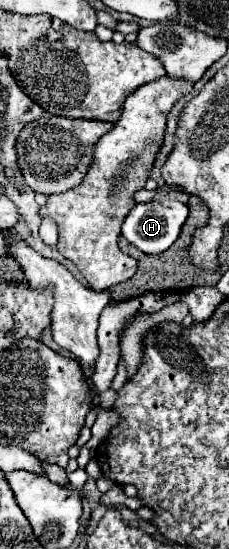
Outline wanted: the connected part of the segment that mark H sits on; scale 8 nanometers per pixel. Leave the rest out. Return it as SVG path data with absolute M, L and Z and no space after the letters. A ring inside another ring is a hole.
M166 198L164 200L150 200L146 204L136 204L130 210L130 216L126 216L126 220L122 224L122 236L130 244L140 248L144 254L160 254L168 246L174 244L186 218L188 218L188 206L186 204L182 204L178 200L166 200Z

